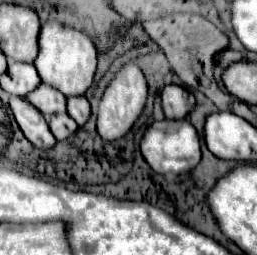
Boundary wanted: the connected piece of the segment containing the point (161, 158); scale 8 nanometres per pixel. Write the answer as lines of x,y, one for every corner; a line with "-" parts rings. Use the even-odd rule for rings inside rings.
185,119
171,123
167,129
155,125
145,133
141,153
155,173
181,175
201,161
199,135

